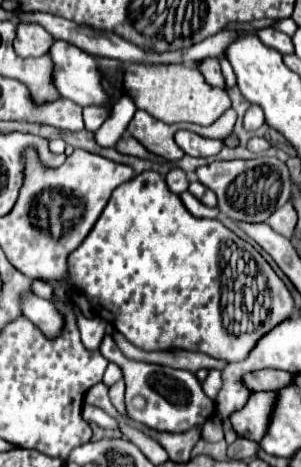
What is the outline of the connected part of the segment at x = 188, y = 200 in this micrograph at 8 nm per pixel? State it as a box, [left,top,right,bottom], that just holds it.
[180,190,220,218]

